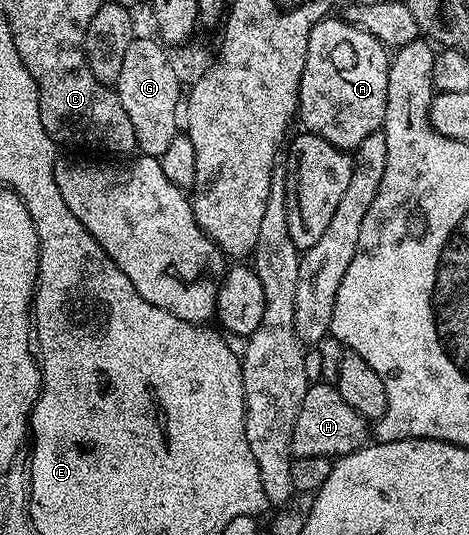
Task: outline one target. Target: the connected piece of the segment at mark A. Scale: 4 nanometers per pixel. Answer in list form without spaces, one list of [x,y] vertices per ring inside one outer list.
[[[326,18],[320,20],[319,23],[313,27],[311,34],[307,38],[307,62],[303,66],[303,78],[297,91],[299,120],[305,123],[304,127],[308,129],[308,131],[314,132],[319,138],[327,138],[327,142],[331,142],[336,148],[356,150],[363,142],[363,138],[367,138],[372,132],[378,131],[385,123],[385,107],[387,106],[387,94],[389,93],[389,62],[391,52],[390,49],[379,42],[379,38],[367,34],[367,30],[356,28],[354,24],[347,23],[343,18],[333,19],[334,18]]]

